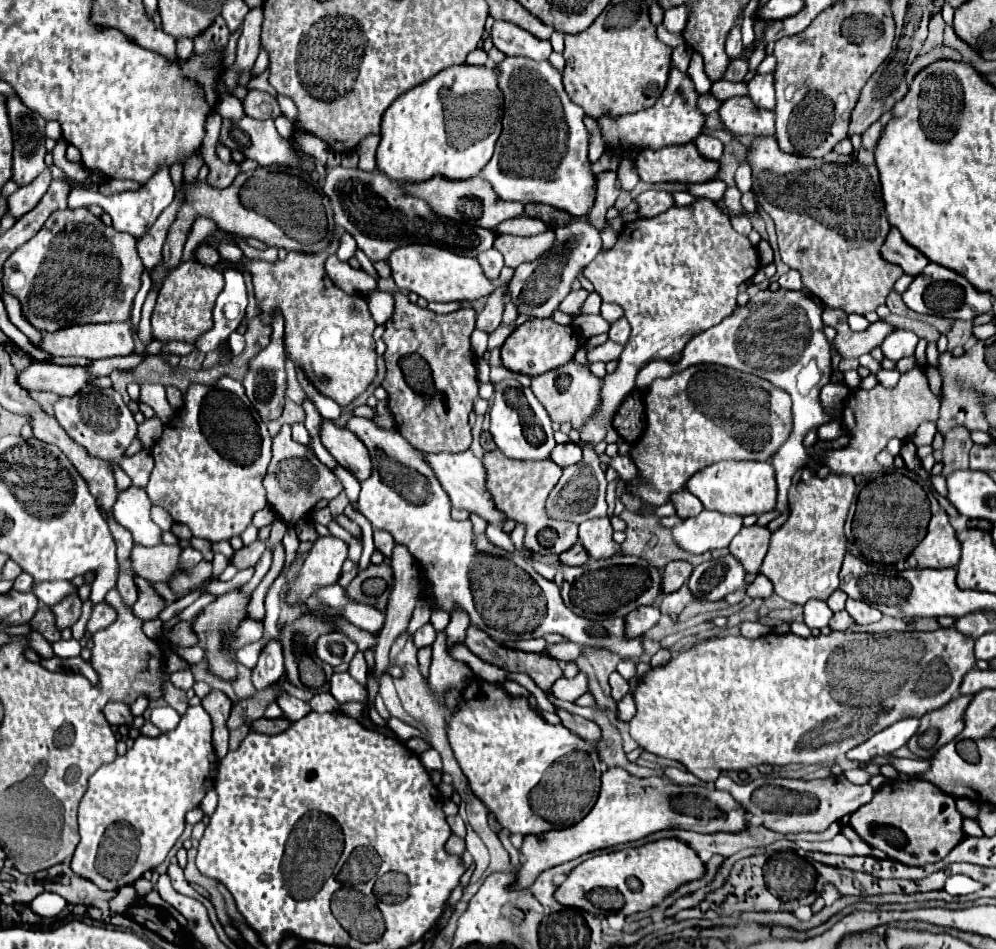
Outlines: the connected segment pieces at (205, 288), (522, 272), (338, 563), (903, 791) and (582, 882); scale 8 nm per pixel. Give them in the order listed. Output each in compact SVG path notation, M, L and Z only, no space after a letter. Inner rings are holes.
M188 260L180 266L176 266L164 280L156 308L152 312L152 334L162 340L184 340L184 342L196 342L198 336L208 332L212 328L212 308L216 296L224 288L224 276L216 268L202 266L194 260Z
M570 222L554 230L556 234L556 254L554 250L542 254L532 262L524 262L514 270L514 278L510 280L512 302L518 306L520 314L528 314L530 318L550 318L558 308L562 298L570 292L570 284L578 278L580 270L590 264L602 248L600 232L592 228L588 222Z
M318 538L306 556L300 574L292 580L286 594L288 604L306 604L320 588L336 584L342 572L342 564L348 558L348 546L340 538Z
M888 780L874 794L870 804L864 804L850 816L850 826L876 850L876 854L908 866L924 866L940 862L960 840L966 838L962 820L962 814L956 810L956 800L938 792L934 784L922 780Z
M658 840L658 842L648 842L644 846L638 846L638 848L624 848L624 850L610 852L610 854L600 854L600 856L594 856L594 858L582 862L568 874L566 882L562 886L558 886L554 896L564 906L590 910L590 900L586 898L586 894L590 890L616 888L626 898L624 916L630 916L630 914L644 912L644 910L658 906L676 888L680 888L686 882L700 880L704 874L706 874L706 866L702 864L702 860L696 856L696 852L690 846L686 846L678 840ZM632 878L638 880L638 884L640 884L638 888L630 888L628 882Z

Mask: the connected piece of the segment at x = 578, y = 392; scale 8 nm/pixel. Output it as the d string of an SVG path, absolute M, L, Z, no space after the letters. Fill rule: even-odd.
M570 360L568 364L550 370L542 376L534 376L532 378L532 392L534 396L540 400L540 404L546 408L548 416L552 418L552 422L562 424L562 422L572 422L576 430L580 430L582 422L590 416L590 412L596 410L598 406L598 392L602 386L602 378L596 378L588 366L582 366L574 360Z

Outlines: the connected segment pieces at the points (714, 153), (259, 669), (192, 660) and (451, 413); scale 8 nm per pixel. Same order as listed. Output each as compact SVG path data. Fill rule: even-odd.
M700 134L700 136L694 140L694 144L696 144L696 148L698 148L698 152L700 152L702 158L706 158L706 160L714 160L714 162L718 162L718 160L722 158L722 150L724 150L724 146L722 146L722 142L720 142L718 138Z
M270 640L264 650L260 652L258 664L252 670L252 682L254 688L266 690L272 684L276 684L284 674L284 658L282 658L282 648L278 648L278 640Z
M198 645L189 648L176 648L175 652L190 665L199 663L205 656L204 650Z
M394 292L394 312L384 324L386 332L382 336L386 344L384 360L388 370L382 386L388 392L388 410L394 418L396 430L414 448L426 454L438 454L438 452L456 454L470 448L472 434L470 434L468 414L472 410L474 398L478 398L478 380L474 364L476 358L470 352L470 334L474 332L474 322L476 316L474 310L470 308L460 308L452 314L440 316L426 308L420 308L418 304L412 304L404 294ZM456 344L464 344L464 348ZM418 354L428 362L430 368L420 362L422 358ZM400 358L408 360L408 368L404 368ZM406 382L418 390L432 388L432 396L426 398L414 392Z

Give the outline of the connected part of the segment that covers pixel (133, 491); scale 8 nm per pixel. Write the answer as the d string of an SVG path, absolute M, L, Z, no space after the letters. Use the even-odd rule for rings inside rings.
M130 486L126 492L120 492L112 506L114 520L132 534L134 544L156 546L162 540L162 530L150 520L150 508L152 502L146 490L138 486Z

